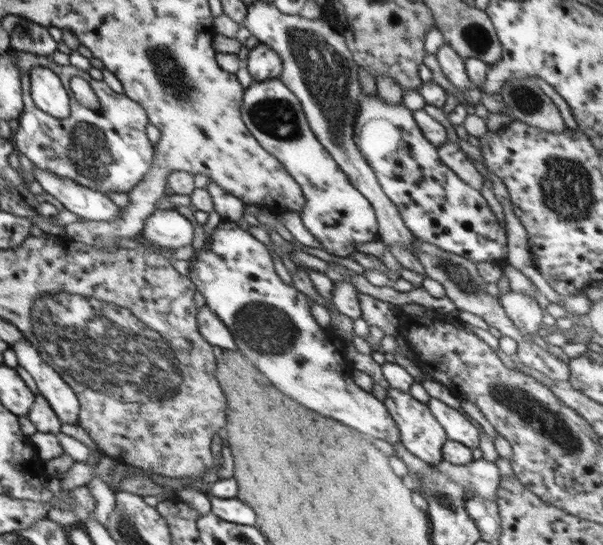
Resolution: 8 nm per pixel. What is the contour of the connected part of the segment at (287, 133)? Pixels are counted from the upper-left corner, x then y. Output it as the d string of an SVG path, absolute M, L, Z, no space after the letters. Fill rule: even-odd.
M275 78L253 82L243 94L243 123L256 141L280 161L303 191L306 203L300 217L306 229L328 252L340 257L358 251L354 243L377 241L380 238L379 224L372 204L352 186L336 160L318 141L305 117L302 103L294 93Z

